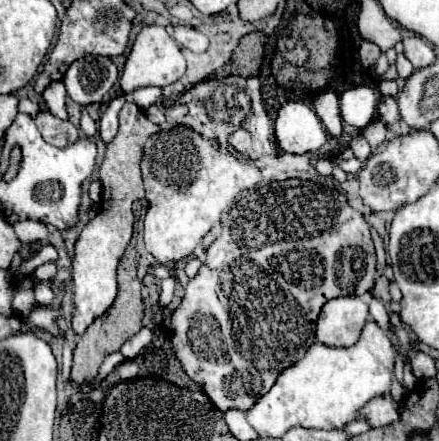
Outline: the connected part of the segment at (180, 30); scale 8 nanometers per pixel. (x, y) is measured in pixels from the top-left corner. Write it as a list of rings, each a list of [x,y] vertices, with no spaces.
[[[174,26],[172,34],[170,34],[180,46],[192,50],[192,52],[204,52],[208,48],[208,38],[198,32],[192,26]]]

